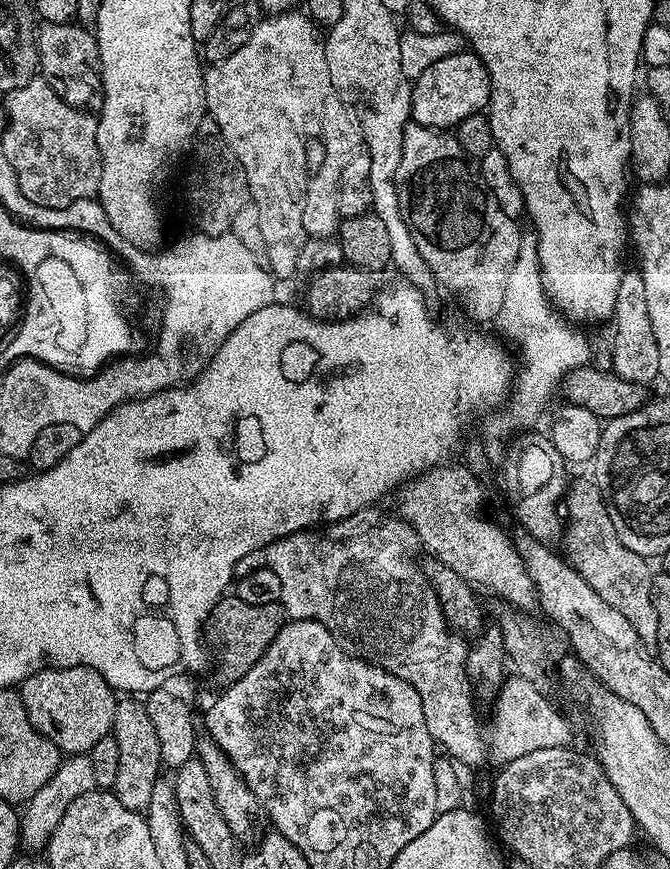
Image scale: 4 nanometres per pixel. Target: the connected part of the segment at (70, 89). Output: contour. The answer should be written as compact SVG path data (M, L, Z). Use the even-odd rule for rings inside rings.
M76 22L41 23L36 34L36 54L43 75L59 85L66 103L85 110L99 109L104 102L104 80L100 76L100 51L95 35L87 27Z

